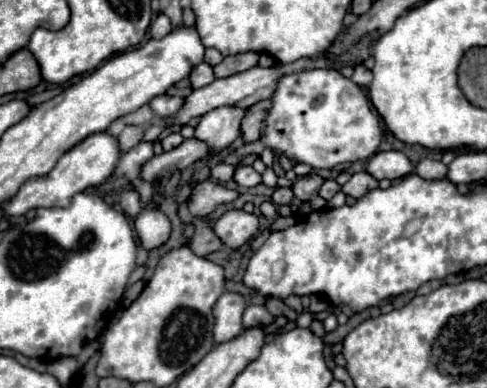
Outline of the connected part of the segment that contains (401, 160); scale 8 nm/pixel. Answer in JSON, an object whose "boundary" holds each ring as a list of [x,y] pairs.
{"boundary":[[[378,151],[374,157],[368,159],[366,171],[374,179],[402,179],[412,171],[412,163],[402,151]]]}

